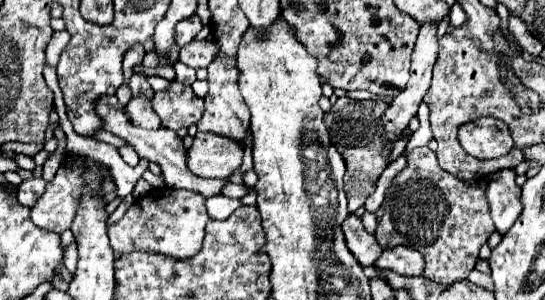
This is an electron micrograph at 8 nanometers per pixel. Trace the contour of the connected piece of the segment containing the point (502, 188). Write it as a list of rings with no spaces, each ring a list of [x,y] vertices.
[[[502,169],[496,181],[488,183],[486,195],[490,203],[490,215],[494,219],[496,231],[504,235],[522,211],[520,203],[520,187],[516,185],[516,175],[512,169]]]

